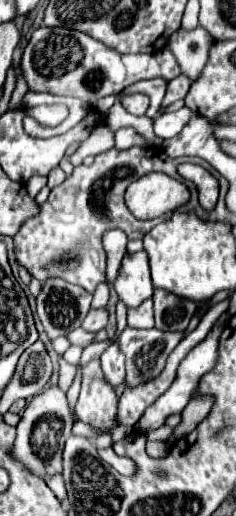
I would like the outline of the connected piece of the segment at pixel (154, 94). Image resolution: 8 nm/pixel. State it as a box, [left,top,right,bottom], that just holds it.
[116,78,168,118]

